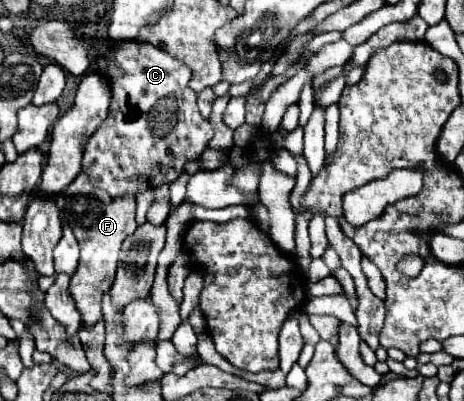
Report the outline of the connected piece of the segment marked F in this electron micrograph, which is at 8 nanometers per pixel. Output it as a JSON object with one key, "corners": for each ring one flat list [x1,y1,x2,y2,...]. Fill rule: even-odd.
{"corners":[[79,173,77,179,63,191,65,197,65,221,71,225,79,247,83,247,81,263,71,277,69,291,77,303,79,313,83,313,83,325,91,327,101,317,101,299,109,291,115,271,117,271,117,257,121,251,121,243,137,229,135,223,135,197,121,195,119,199,111,199,105,191,95,189,89,183,89,177]]}

